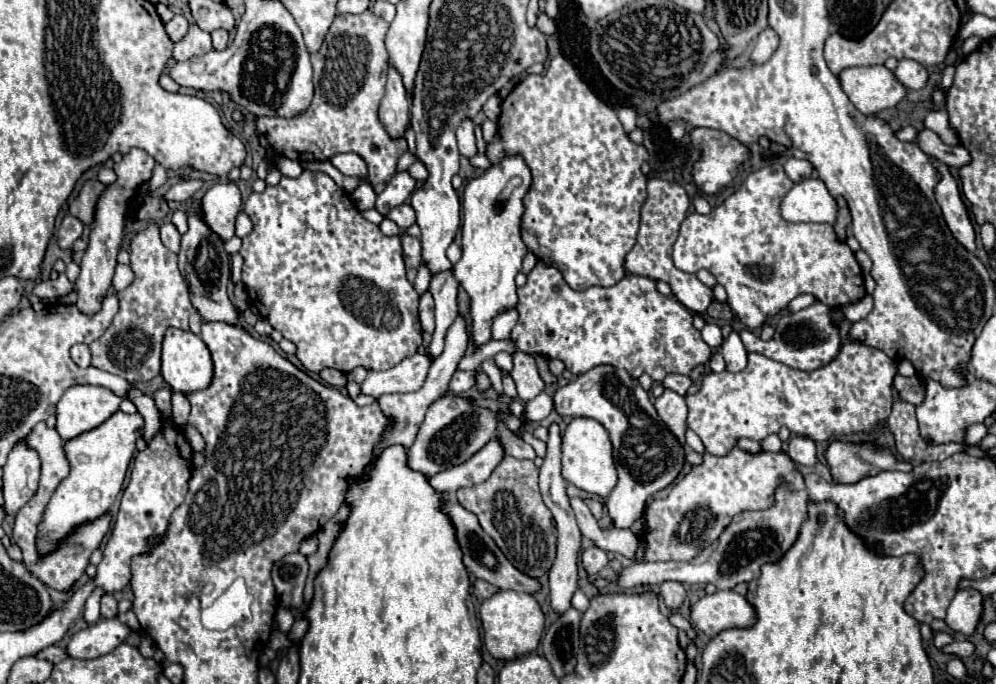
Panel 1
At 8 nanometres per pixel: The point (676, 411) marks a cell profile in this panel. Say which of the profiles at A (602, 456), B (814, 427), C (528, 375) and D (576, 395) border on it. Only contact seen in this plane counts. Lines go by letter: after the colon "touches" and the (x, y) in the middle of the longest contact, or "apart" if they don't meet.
A: apart
B: touches (687, 411)
C: apart
D: touches (666, 425)

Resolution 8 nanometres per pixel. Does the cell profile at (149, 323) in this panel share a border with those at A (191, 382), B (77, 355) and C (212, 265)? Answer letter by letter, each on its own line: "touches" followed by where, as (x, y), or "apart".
A: touches (162, 341)
B: touches (90, 354)
C: touches (186, 283)

